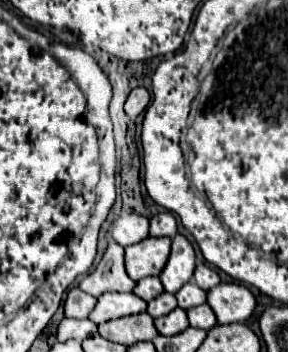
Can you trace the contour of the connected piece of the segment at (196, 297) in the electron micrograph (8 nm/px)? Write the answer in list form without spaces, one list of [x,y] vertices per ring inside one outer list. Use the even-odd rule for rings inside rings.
[[[188,281],[186,285],[180,287],[180,291],[176,293],[176,299],[178,299],[178,307],[188,309],[188,307],[196,307],[200,303],[206,303],[206,293],[200,287],[196,287],[196,283]]]

